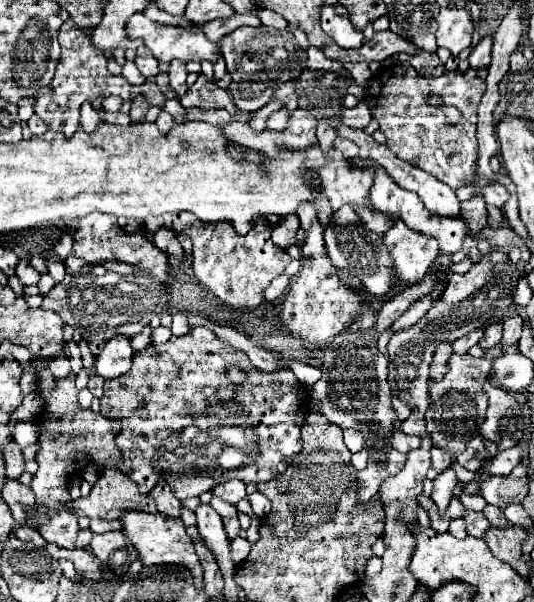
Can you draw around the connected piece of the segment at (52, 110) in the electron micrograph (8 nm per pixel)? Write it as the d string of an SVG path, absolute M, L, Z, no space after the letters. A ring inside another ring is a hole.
M64 21L60 27L60 45L62 45L62 57L56 69L56 75L52 79L52 83L48 87L42 87L36 93L36 103L34 103L34 111L40 119L44 119L44 123L54 129L54 131L62 131L66 135L74 135L78 131L78 123L80 123L80 107L84 101L94 101L96 97L110 97L110 95L118 95L124 101L134 101L138 95L142 95L150 105L162 107L166 97L160 93L158 85L154 83L154 79L146 79L142 85L130 85L122 75L112 75L106 69L106 57L102 51L94 49L92 41L88 35L84 35L74 21Z

